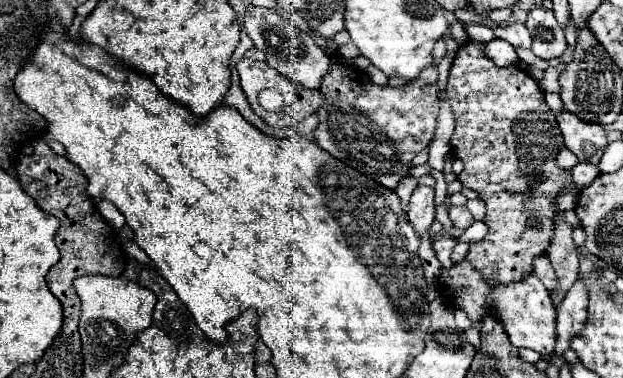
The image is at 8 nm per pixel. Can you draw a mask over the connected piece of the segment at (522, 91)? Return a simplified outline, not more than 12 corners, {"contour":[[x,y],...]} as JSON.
{"contour":[[482,43],[446,93],[458,175],[486,203],[466,261],[492,285],[552,239],[556,115]]}

